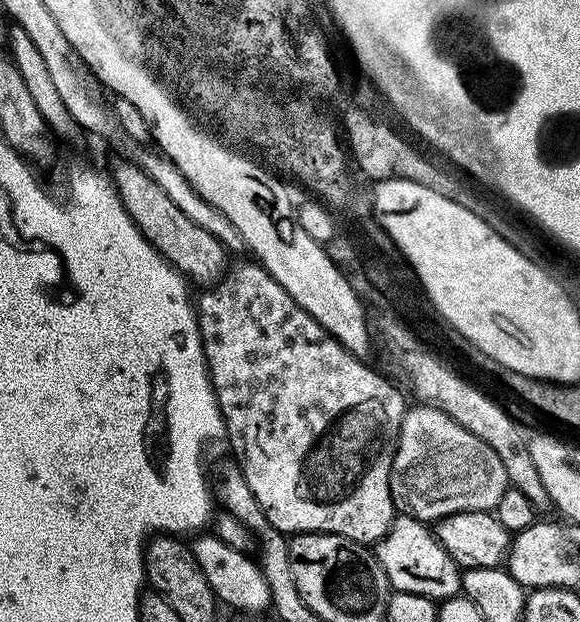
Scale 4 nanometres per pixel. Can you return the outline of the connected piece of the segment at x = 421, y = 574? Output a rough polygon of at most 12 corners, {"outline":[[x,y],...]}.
{"outline":[[397,516],[374,552],[395,592],[443,603],[460,566],[417,517]]}

